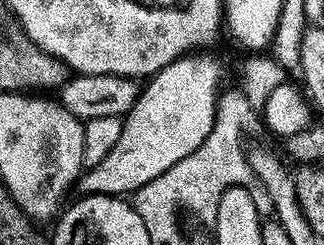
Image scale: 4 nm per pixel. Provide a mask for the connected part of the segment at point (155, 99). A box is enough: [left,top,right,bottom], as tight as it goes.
[76,54,222,198]

